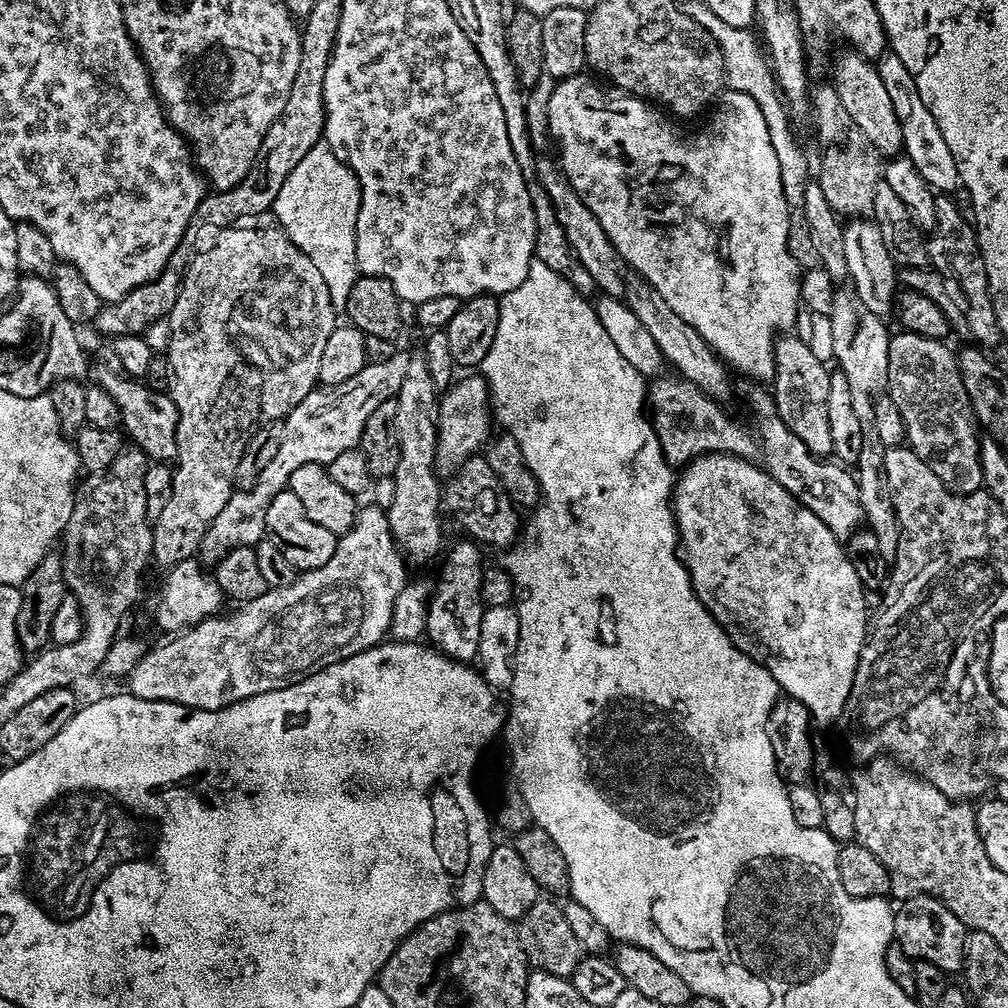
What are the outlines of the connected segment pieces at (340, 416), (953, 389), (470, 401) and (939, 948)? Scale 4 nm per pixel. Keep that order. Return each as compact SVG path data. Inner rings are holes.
M397 350L386 362L368 362L358 374L341 384L317 386L310 394L306 394L306 398L302 398L302 402L298 402L298 406L294 406L294 410L290 410L290 414L284 417L278 454L274 454L274 458L270 458L270 463L262 469L262 474L258 474L252 489L233 491L226 506L222 506L218 518L214 518L211 526L204 531L199 559L205 565L214 566L230 550L251 548L265 539L266 510L270 510L273 498L287 489L290 474L298 470L298 466L307 464L326 466L334 462L342 450L357 447L366 426L366 418L370 418L370 414L374 414L382 402L398 394L398 386L402 386L402 378L406 375L408 358L407 351Z
M902 330L898 334L895 333L889 342L886 393L891 396L902 416L905 439L912 452L926 462L926 466L937 474L944 485L963 494L979 491L983 485L980 460L982 445L978 440L980 427L976 423L976 415L966 393L966 386L963 385L957 355L946 345L944 340L930 339L913 332Z
M468 374L468 377L462 380L460 378L450 385L441 395L437 405L436 466L441 471L454 470L462 461L475 455L488 442L492 432L488 383L483 375L470 375L474 374Z
M928 893L907 897L901 904L903 905L900 908L898 906L893 913L895 918L893 939L895 943L901 946L911 960L930 961L946 974L953 974L954 971L957 973L963 967L964 953L967 951L967 925L961 922L961 919L941 900Z

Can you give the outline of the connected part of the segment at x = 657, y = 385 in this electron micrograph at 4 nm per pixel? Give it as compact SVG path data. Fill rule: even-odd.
M676 374L666 375L656 376L647 385L646 404L660 449L669 464L683 466L707 452L741 456L759 464L791 496L800 500L810 514L818 514L835 536L847 538L865 523L855 475L847 467L810 451L806 442L782 422L771 391L753 394L752 425L748 425L735 420L723 403L712 400L698 385L692 385Z

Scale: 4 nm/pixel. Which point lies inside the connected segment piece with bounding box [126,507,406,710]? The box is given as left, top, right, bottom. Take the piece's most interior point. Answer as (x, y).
(328, 614)

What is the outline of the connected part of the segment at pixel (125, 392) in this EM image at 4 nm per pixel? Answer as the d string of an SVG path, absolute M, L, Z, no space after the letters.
M100 366L97 367L97 372L96 372L96 376L95 376L95 372L94 372L94 380L95 383L98 383L100 385L102 385L102 387L106 390L106 392L108 394L110 394L110 396L112 398L114 398L114 402L118 402L118 410L120 411L120 423L122 425L123 431L126 433L127 436L127 432L128 431L128 436L131 441L131 443L133 445L135 445L135 447L139 448L141 452L144 453L145 456L148 457L149 461L152 462L172 462L175 461L176 459L176 451L178 450L178 442L176 441L176 435L178 434L178 418L180 417L180 415L178 414L178 410L176 409L176 404L172 401L172 397L171 395L169 395L169 393L167 391L164 392L155 392L154 389L152 388L147 388L146 385L144 385L144 382L141 382L139 379L130 377L130 376L125 376L121 373L118 372L111 372L110 369Z

